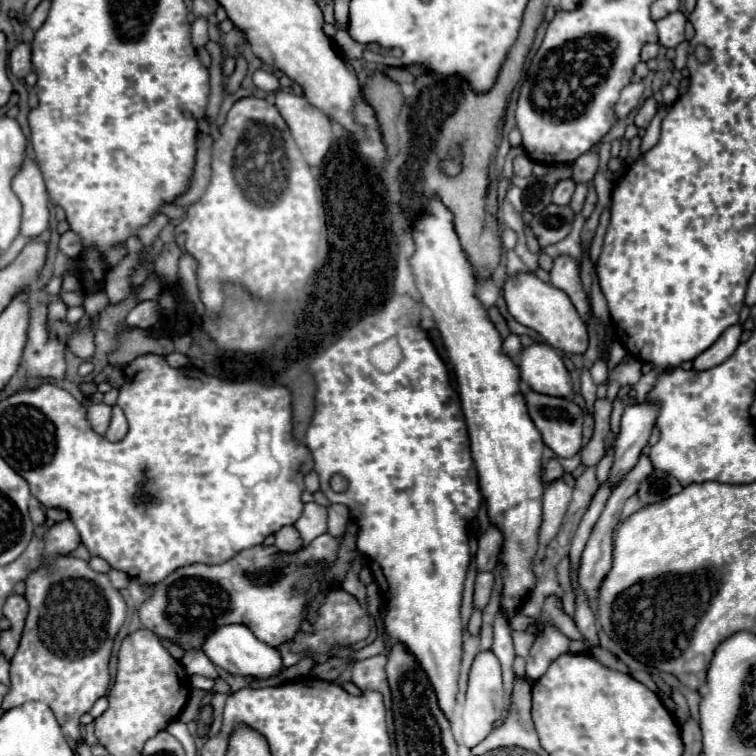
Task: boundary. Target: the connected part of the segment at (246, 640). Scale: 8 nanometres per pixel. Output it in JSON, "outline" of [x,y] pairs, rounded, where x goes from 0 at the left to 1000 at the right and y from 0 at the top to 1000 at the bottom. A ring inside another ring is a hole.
{"outline":[[[296,827],[288,829],[278,843],[272,843],[270,848],[270,864],[275,866],[275,872],[299,885],[307,893],[328,893],[336,898],[357,898],[362,893],[368,893],[376,880],[373,880],[373,866],[365,856],[339,845],[339,840],[333,840],[333,835],[323,827]]]}

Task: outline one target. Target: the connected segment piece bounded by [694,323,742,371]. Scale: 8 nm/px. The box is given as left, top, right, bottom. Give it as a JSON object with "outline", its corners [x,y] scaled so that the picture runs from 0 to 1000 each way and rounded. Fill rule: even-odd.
{"outline":[[[979,427],[963,433],[963,438],[958,438],[958,443],[952,443],[952,448],[942,459],[937,459],[931,467],[926,467],[918,475],[918,488],[931,491],[931,488],[947,485],[955,478],[960,478],[971,467],[971,462],[976,459],[979,443],[981,443],[981,430]]]}

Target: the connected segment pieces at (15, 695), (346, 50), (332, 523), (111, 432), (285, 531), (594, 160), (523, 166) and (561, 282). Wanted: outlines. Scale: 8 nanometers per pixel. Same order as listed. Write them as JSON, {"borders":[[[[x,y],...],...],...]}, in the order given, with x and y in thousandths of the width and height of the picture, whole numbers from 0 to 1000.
{"borders":[[[[77,737],[74,745],[63,753],[50,753],[34,766],[32,790],[40,798],[34,816],[34,832],[26,848],[26,856],[13,877],[16,906],[5,922],[3,938],[32,933],[37,927],[56,927],[69,940],[82,962],[82,970],[101,983],[108,983],[106,975],[106,948],[122,938],[122,933],[140,919],[146,906],[143,872],[148,864],[148,848],[167,819],[167,798],[161,787],[146,774],[143,761],[127,758],[116,750],[114,742],[101,737]]],[[[450,38],[450,41],[442,46],[442,54],[444,54],[447,65],[452,67],[452,73],[455,73],[458,78],[476,78],[476,75],[479,75],[481,62],[476,62],[476,57],[471,57],[471,54],[460,46],[458,38]]],[[[437,668],[434,673],[434,705],[444,713],[455,708],[455,697],[460,689],[460,671],[458,668]]],[[[151,536],[151,538],[148,538],[146,565],[143,565],[143,570],[138,573],[138,578],[146,581],[146,583],[159,583],[167,573],[169,573],[169,557],[167,557],[161,541],[159,541],[156,536]]],[[[373,697],[362,710],[365,710],[362,721],[365,721],[368,729],[373,729],[373,731],[394,729],[394,724],[399,721],[397,708],[394,708],[394,702],[392,702],[389,697]]],[[[772,202],[762,216],[757,216],[759,242],[780,242],[791,226],[791,202]]],[[[688,205],[680,210],[680,231],[685,234],[701,234],[704,231],[706,213],[698,205]]],[[[735,340],[733,343],[733,353],[728,356],[728,374],[738,382],[743,382],[759,401],[759,406],[765,409],[765,414],[770,417],[770,422],[778,422],[778,393],[770,382],[767,374],[767,361],[765,361],[765,351],[757,340]]]]}

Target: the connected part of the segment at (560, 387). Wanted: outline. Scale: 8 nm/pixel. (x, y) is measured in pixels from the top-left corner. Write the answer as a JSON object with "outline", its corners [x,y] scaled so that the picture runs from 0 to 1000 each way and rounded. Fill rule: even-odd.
{"outline":[[[706,454],[688,464],[688,499],[712,520],[757,525],[754,496],[725,454]]]}

